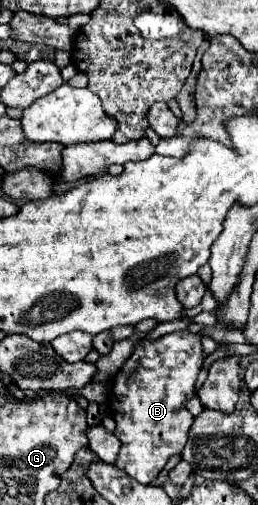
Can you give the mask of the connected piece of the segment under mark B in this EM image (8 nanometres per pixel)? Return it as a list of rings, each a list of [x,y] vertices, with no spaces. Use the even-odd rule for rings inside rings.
[[[176,331],[156,341],[140,341],[132,357],[122,365],[112,383],[110,409],[116,421],[114,435],[122,447],[116,467],[136,481],[148,485],[158,477],[172,455],[180,455],[186,445],[194,417],[186,409],[188,393],[194,397],[194,383],[202,367],[200,337],[190,331]]]

